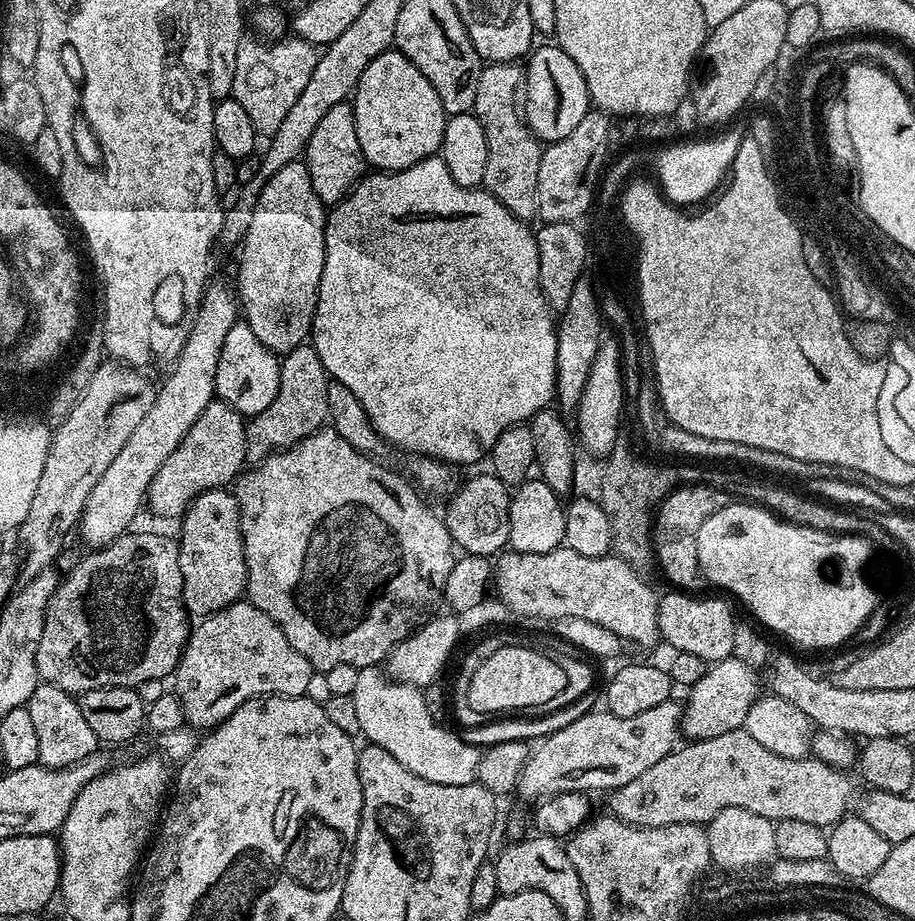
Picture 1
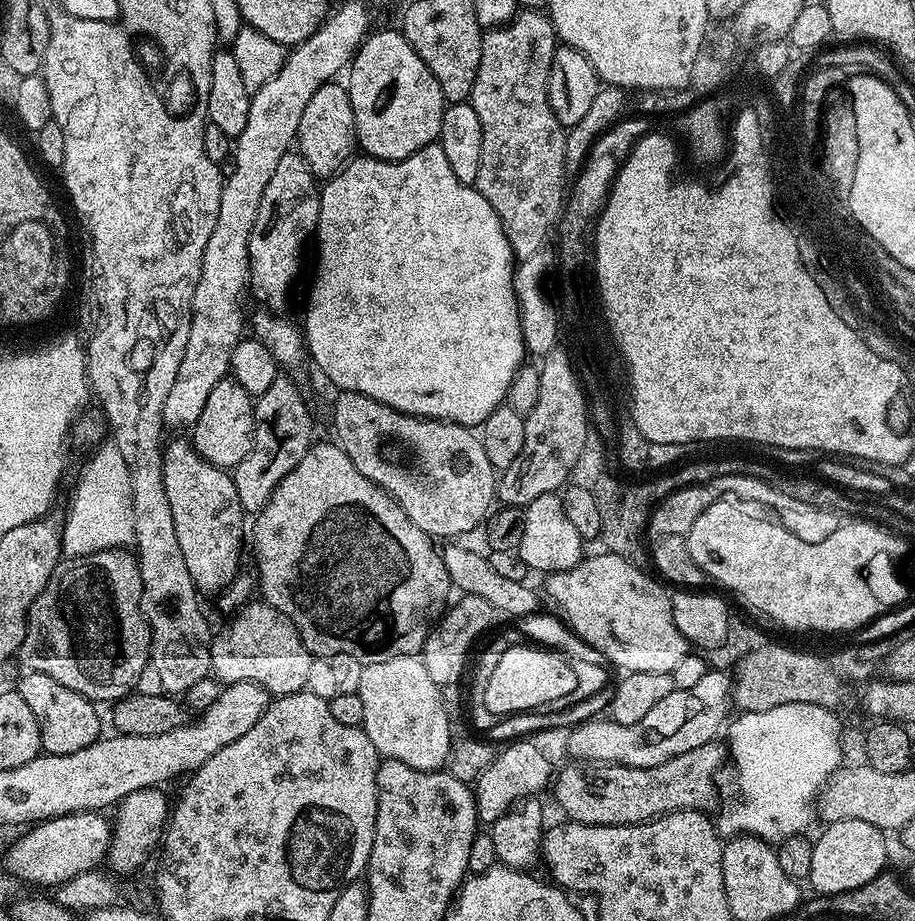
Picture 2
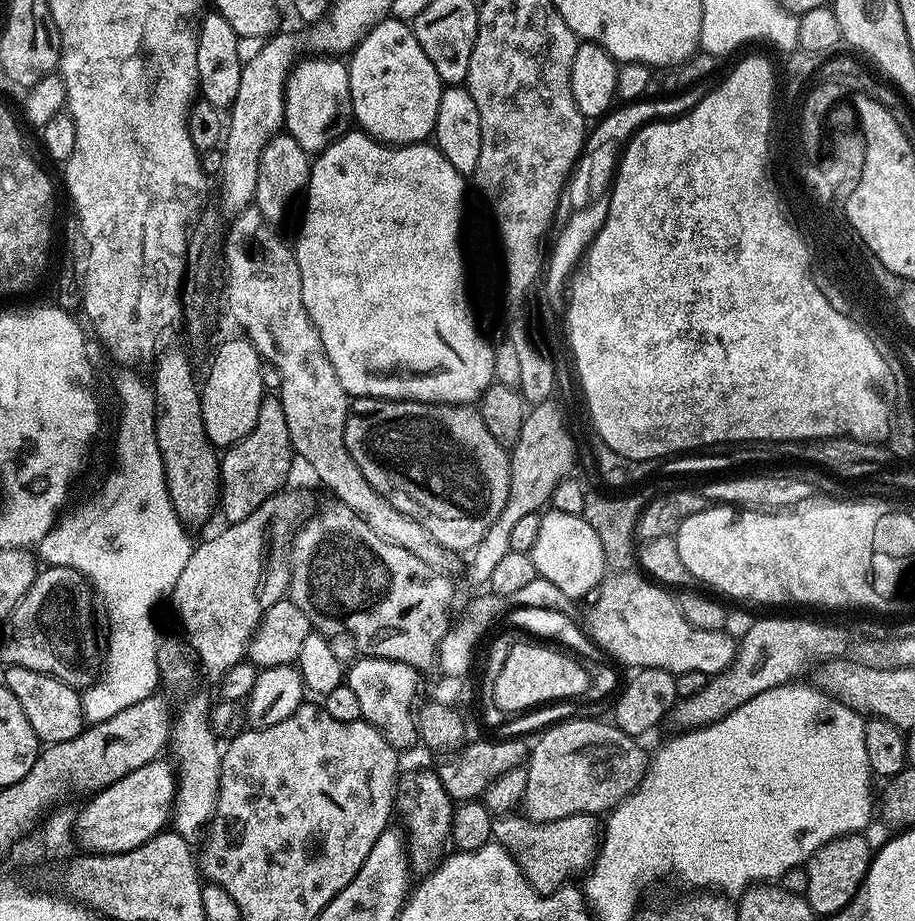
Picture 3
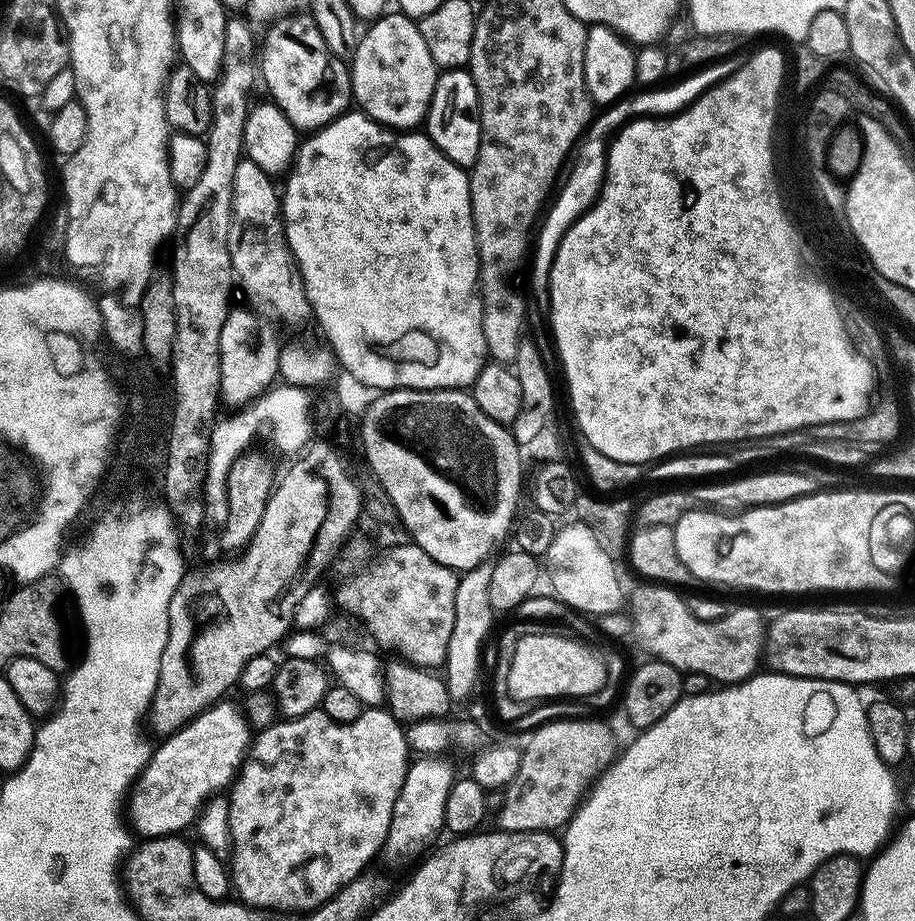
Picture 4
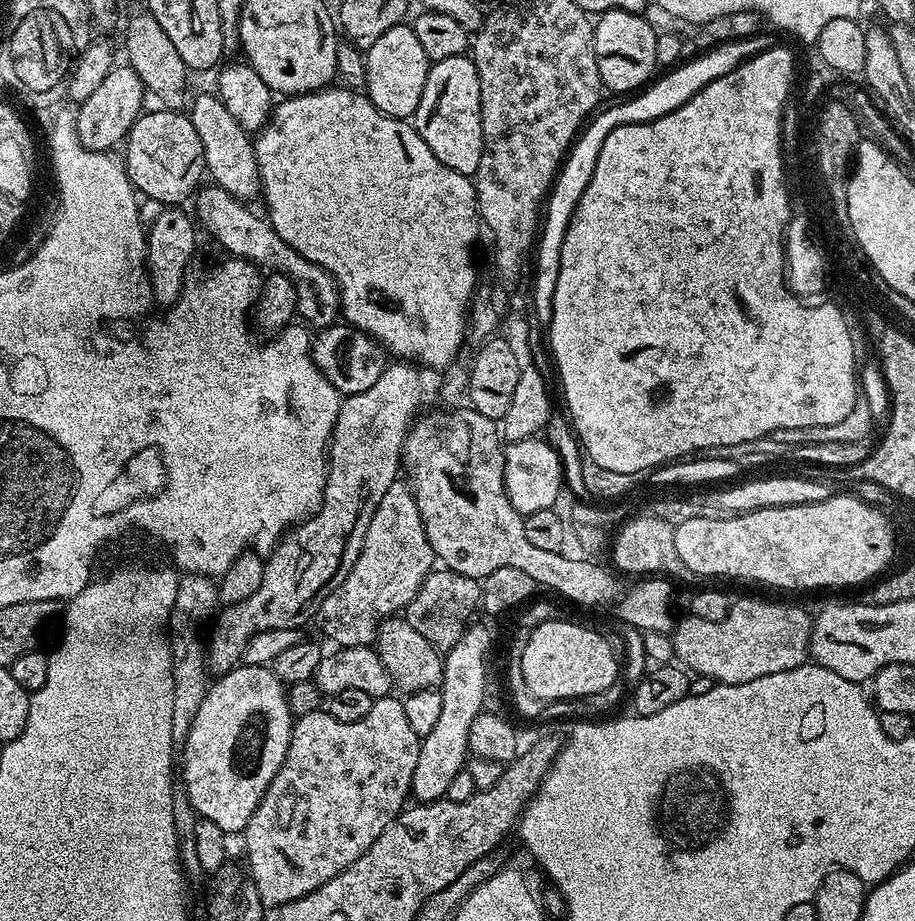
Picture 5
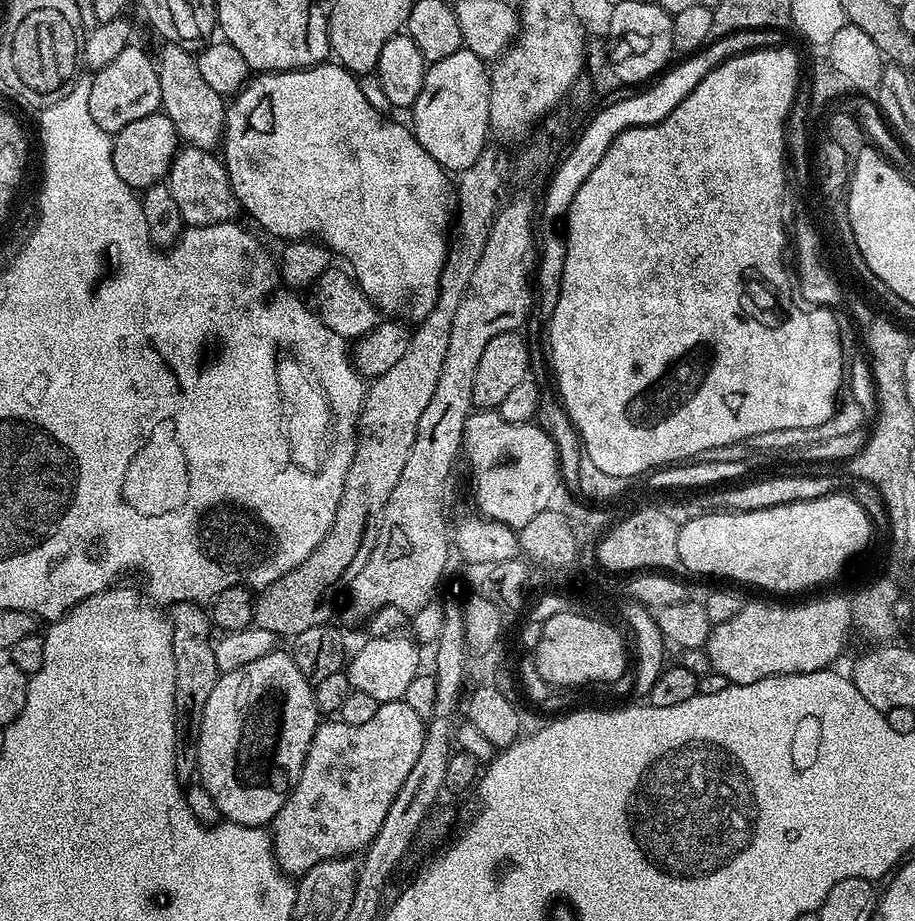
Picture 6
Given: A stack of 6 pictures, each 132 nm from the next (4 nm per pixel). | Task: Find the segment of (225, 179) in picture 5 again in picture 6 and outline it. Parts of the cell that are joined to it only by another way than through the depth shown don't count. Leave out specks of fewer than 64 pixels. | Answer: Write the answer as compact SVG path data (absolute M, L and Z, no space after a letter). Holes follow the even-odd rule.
M161 43L161 48L154 52L154 63L156 65L156 73L160 79L160 103L162 112L170 118L176 127L179 139L185 145L212 150L221 143L224 134L224 114L226 111L226 100L217 94L214 86L206 83L206 78L202 78L202 74L198 71L198 62L196 56L191 51L177 44Z

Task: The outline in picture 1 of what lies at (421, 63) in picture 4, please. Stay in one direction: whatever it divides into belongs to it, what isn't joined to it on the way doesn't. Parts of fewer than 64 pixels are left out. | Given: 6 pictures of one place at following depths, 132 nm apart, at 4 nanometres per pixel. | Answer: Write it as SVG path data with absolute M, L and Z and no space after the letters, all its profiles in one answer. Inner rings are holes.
M389 50L378 54L366 66L366 70L363 70L350 103L358 130L358 146L362 146L364 159L373 169L381 172L401 172L422 162L427 156L439 153L446 119L444 107L434 86L426 82L422 70L418 70L418 66L414 66L414 62L410 62L410 58L402 53Z

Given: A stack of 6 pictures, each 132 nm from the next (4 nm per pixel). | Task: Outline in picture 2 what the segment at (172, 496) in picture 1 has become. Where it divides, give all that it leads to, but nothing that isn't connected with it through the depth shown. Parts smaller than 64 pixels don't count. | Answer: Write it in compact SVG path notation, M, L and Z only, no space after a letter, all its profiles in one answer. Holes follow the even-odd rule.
M225 378L218 382L218 386L214 386L214 390L210 390L210 398L206 398L206 406L202 406L202 414L198 414L196 423L191 425L190 439L192 447L196 449L199 456L206 458L212 464L217 464L219 468L232 470L238 462L242 462L242 458L250 454L255 433L256 405L253 395L244 390L235 379Z

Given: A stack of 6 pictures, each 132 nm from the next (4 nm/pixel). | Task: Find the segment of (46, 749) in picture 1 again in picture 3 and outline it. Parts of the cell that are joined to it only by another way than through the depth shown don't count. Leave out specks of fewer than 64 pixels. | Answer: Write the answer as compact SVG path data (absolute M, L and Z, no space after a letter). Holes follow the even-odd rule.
M8 666L3 670L2 682L8 687L10 694L18 698L18 703L22 705L30 726L34 726L34 734L38 734L41 745L70 742L70 738L84 731L86 721L80 701L81 693L77 689L50 674L26 670L26 666Z

